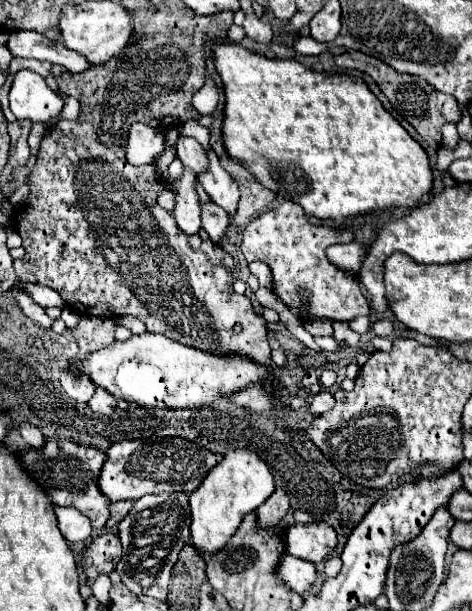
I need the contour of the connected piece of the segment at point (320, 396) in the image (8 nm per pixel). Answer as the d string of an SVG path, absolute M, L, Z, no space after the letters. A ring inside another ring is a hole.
M320 390L316 396L312 396L312 402L308 404L308 412L318 416L318 414L324 414L328 412L330 408L334 406L334 398L328 390Z

